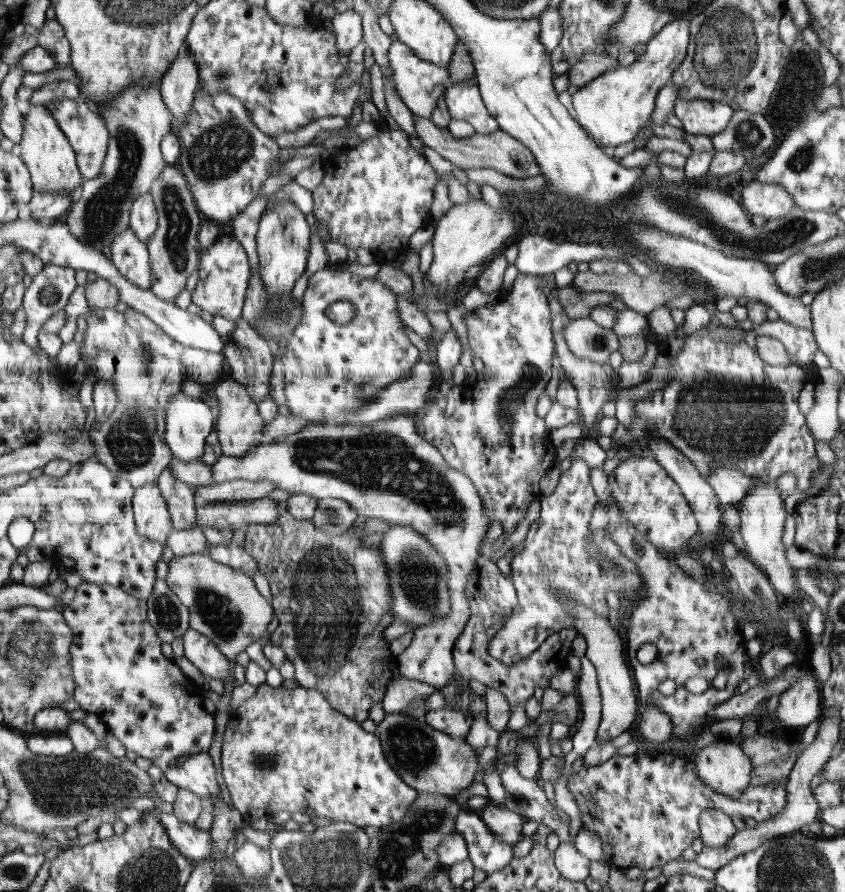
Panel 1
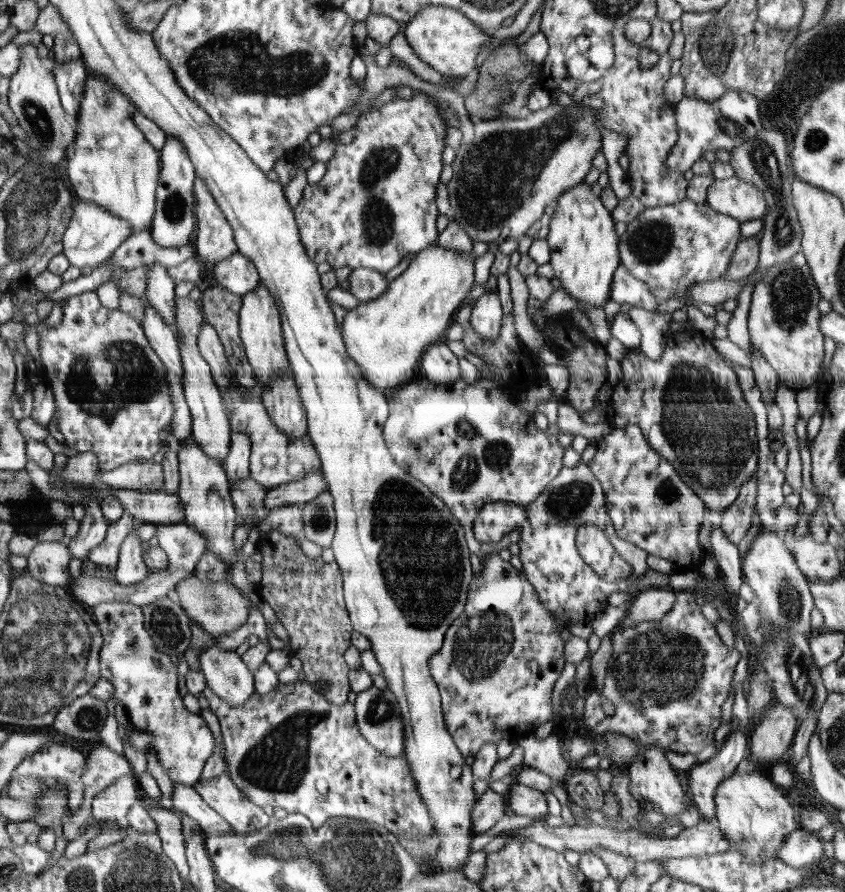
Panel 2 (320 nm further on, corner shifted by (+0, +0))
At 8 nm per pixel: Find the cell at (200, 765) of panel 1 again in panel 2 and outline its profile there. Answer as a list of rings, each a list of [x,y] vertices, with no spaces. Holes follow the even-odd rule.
[[[222,773],[212,780],[200,780],[194,790],[235,830],[238,835],[260,830],[270,824],[270,816],[235,786],[232,779]]]

